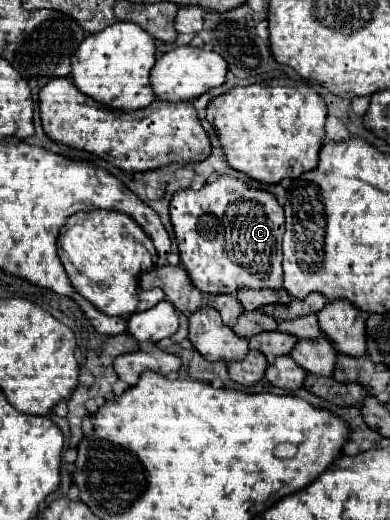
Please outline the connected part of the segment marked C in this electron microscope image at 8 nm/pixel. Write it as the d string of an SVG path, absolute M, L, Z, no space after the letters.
M218 176L214 182L204 184L204 188L198 190L198 192L194 192L194 190L190 190L190 188L176 192L174 198L172 198L172 202L170 202L170 222L172 222L172 226L174 226L174 236L176 236L176 242L178 242L182 266L186 268L186 272L188 272L188 276L190 276L190 282L192 282L200 292L206 292L206 294L234 294L234 292L240 290L240 288L252 288L252 290L262 290L262 288L278 290L278 288L282 288L284 210L282 210L282 206L278 204L278 200L276 200L270 192L266 192L266 190L256 190L256 188L248 186L246 182L242 182L242 180L238 180L238 178L232 178L232 176Z

